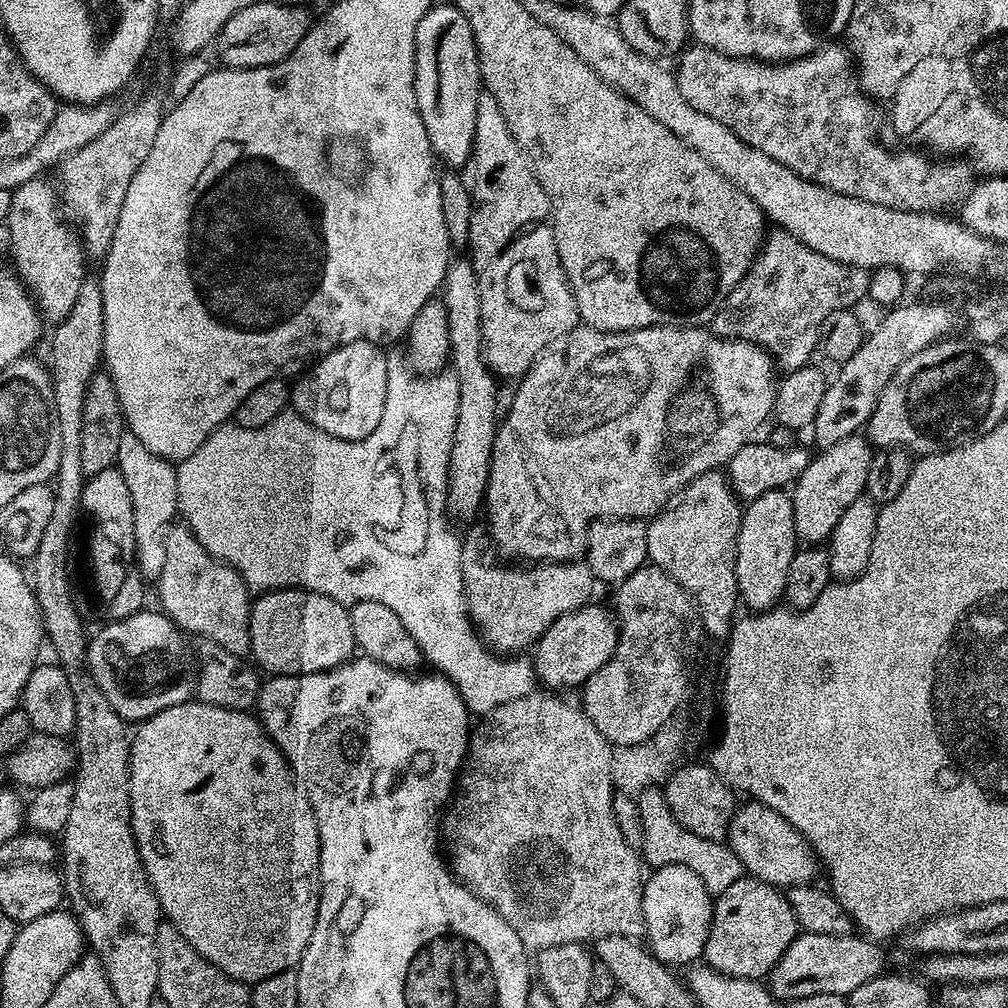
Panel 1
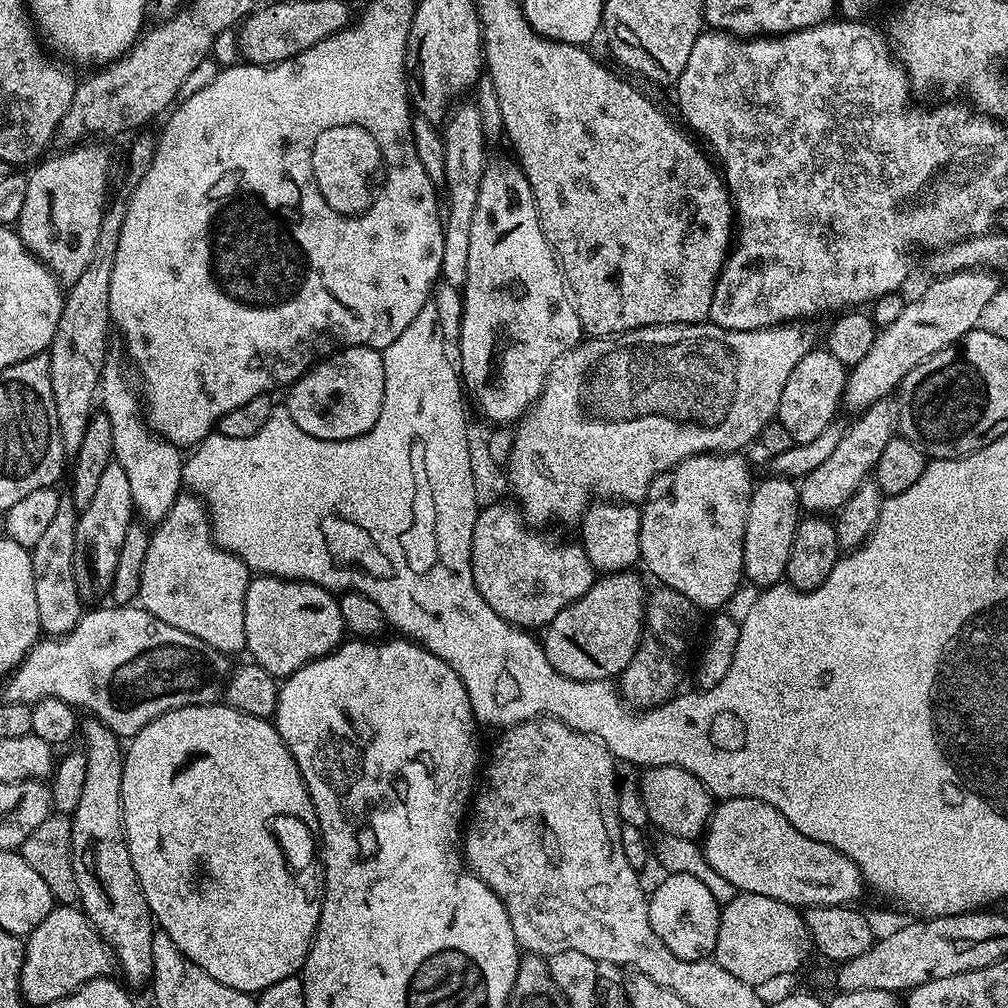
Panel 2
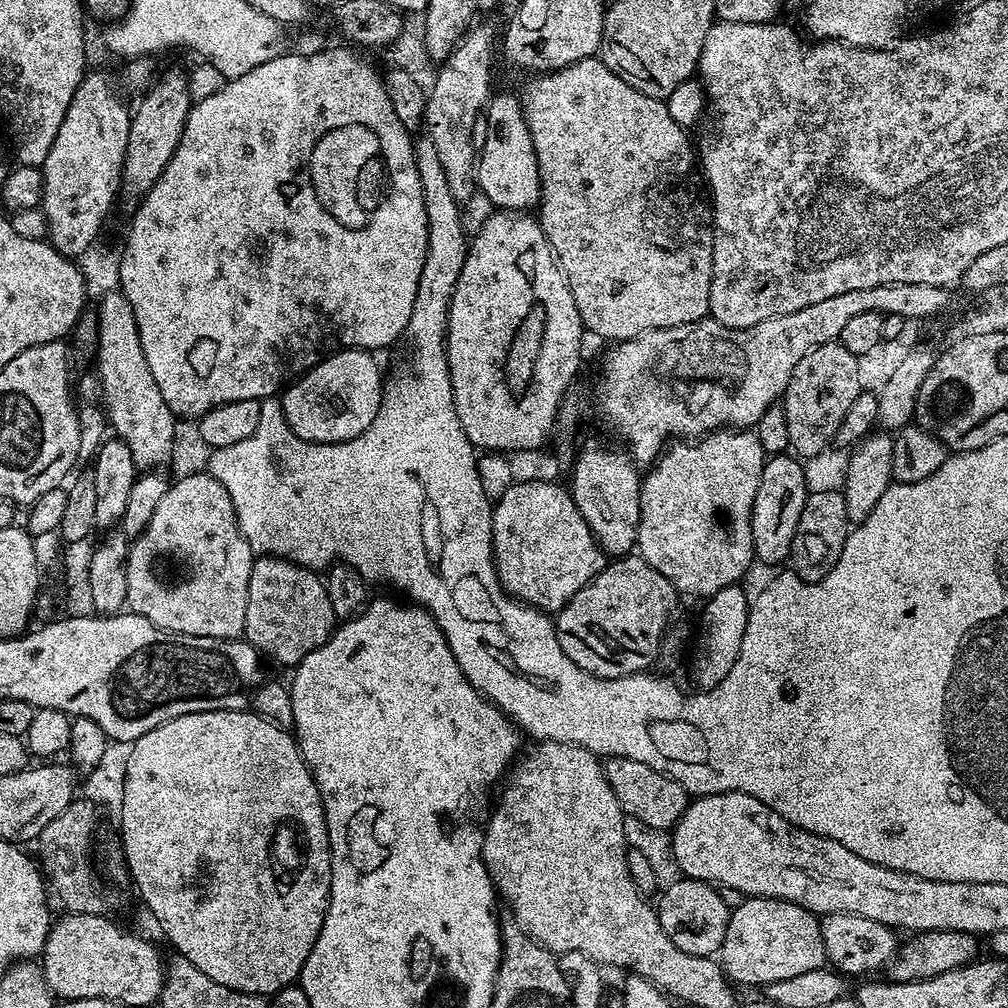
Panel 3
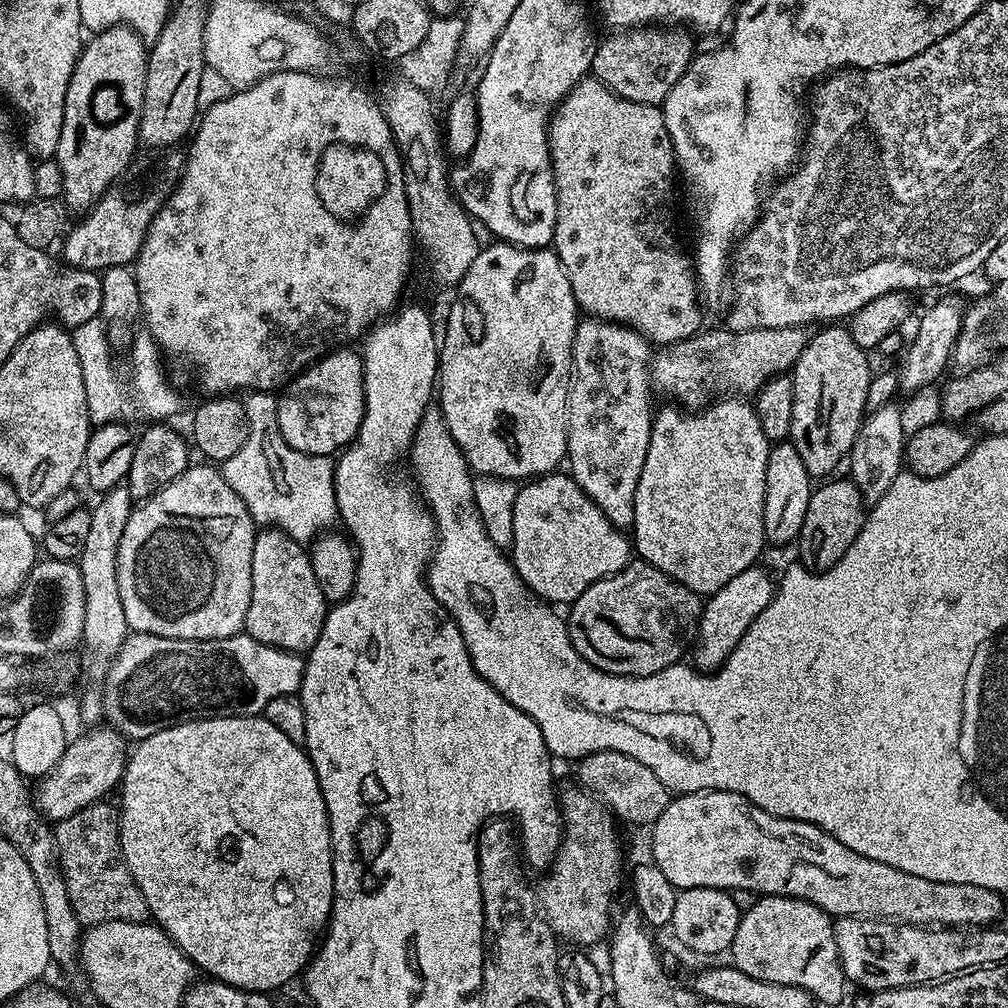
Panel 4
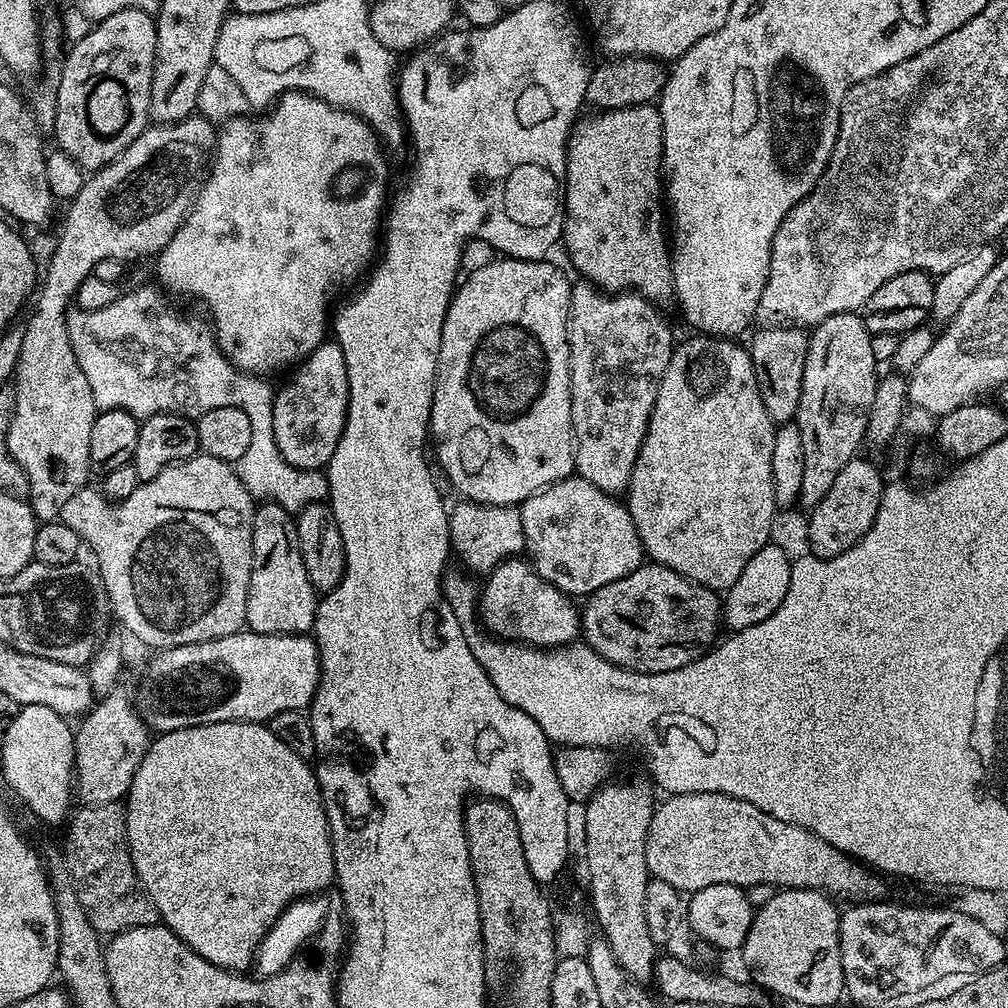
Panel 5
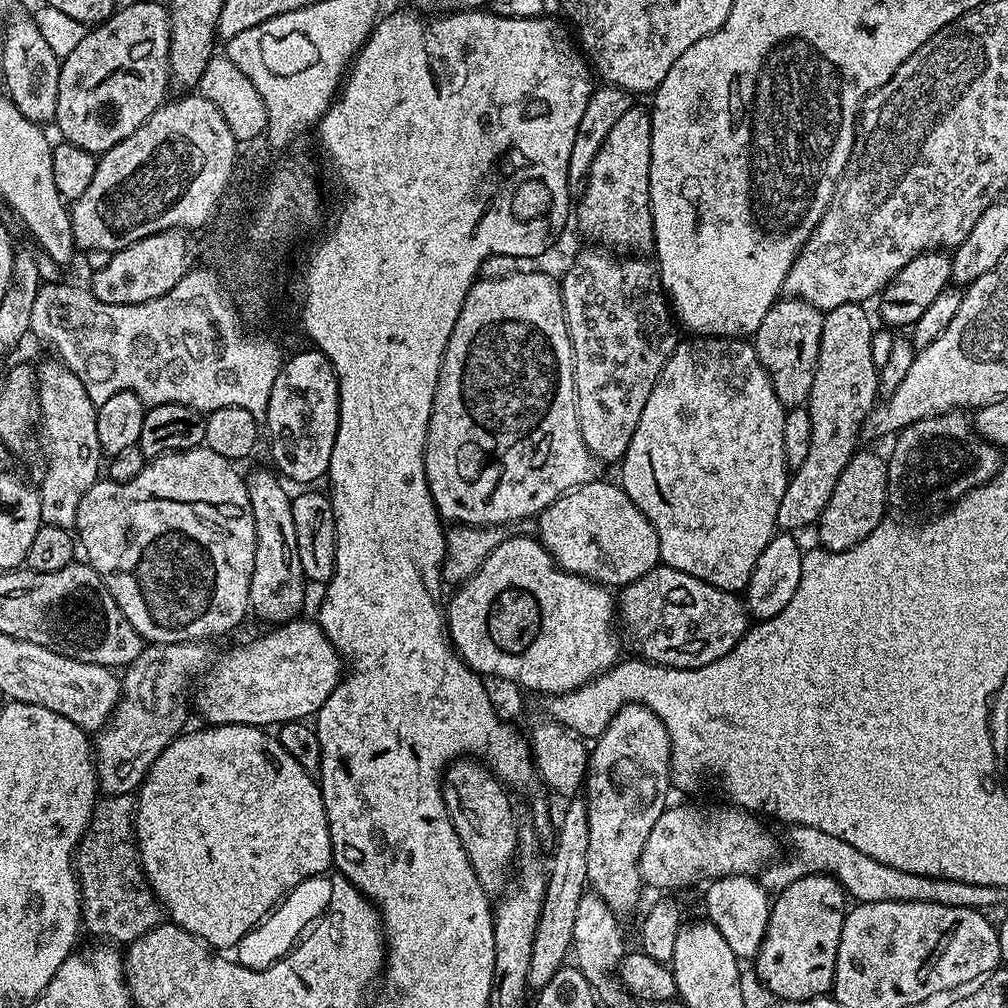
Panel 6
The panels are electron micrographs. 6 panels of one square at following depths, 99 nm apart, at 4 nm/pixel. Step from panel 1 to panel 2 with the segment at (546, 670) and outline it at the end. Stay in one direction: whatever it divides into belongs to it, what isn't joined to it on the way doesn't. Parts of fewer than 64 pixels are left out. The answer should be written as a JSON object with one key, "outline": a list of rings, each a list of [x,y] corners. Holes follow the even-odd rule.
{"outline":[[[632,570],[610,572],[593,579],[590,590],[566,605],[543,629],[544,653],[558,674],[575,680],[606,681],[623,674],[644,634],[646,591],[636,574]]]}

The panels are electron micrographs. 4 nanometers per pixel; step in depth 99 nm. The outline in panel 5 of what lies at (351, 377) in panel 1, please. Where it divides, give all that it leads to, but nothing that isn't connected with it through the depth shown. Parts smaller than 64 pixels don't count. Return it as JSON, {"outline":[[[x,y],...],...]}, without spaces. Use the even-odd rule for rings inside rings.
{"outline":[[[335,342],[319,344],[291,373],[292,377],[275,393],[272,402],[272,435],[282,458],[295,468],[323,469],[336,452],[338,438],[344,436],[344,423],[350,411],[350,381],[346,358]]]}

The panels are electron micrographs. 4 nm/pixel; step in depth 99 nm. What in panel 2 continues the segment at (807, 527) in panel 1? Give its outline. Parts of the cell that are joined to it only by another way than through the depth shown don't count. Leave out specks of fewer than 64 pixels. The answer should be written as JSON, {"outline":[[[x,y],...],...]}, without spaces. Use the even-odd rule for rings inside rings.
{"outline":[[[885,398],[874,402],[855,417],[856,420],[845,429],[842,442],[826,457],[818,470],[810,470],[799,481],[800,507],[808,514],[835,514],[876,471],[878,457],[886,450],[886,442],[897,435],[900,427],[900,406],[895,399]]]}

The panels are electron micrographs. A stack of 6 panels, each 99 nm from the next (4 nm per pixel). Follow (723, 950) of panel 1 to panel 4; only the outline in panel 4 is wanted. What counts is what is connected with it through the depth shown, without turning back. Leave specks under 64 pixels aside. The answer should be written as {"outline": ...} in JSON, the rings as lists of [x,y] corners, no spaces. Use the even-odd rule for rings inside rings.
{"outline":[[[760,896],[750,910],[746,910],[738,922],[731,950],[735,967],[750,978],[762,978],[762,982],[782,982],[782,986],[802,986],[817,1001],[824,1004],[840,1004],[844,1000],[846,977],[840,964],[836,926],[833,917],[805,900],[789,896]]]}

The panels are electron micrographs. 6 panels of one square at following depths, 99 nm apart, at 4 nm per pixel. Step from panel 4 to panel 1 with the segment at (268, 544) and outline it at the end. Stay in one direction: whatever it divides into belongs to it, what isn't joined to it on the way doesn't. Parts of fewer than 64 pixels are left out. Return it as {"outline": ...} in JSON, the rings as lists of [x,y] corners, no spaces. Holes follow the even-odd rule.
{"outline":[[[278,588],[275,592],[257,595],[250,604],[248,633],[251,659],[272,676],[301,676],[311,672],[325,672],[353,659],[357,651],[354,626],[350,626],[348,608],[334,602],[334,598],[326,598],[326,594],[314,594],[305,588]]]}

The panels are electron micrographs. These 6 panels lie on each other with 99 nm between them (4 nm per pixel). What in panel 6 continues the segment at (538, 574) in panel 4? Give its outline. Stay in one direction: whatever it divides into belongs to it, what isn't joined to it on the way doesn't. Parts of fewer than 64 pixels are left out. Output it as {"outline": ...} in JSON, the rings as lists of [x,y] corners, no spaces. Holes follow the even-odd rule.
{"outline":[[[597,478],[577,488],[571,488],[540,513],[538,539],[544,545],[544,549],[552,555],[559,568],[565,568],[568,572],[585,576],[587,580],[605,586],[633,584],[635,580],[642,578],[642,574],[646,574],[661,563],[658,530],[654,530],[650,518],[646,518],[646,514],[642,514],[642,510],[638,510],[638,506],[630,502],[630,498],[619,483],[612,481],[611,484],[604,479]]]}

